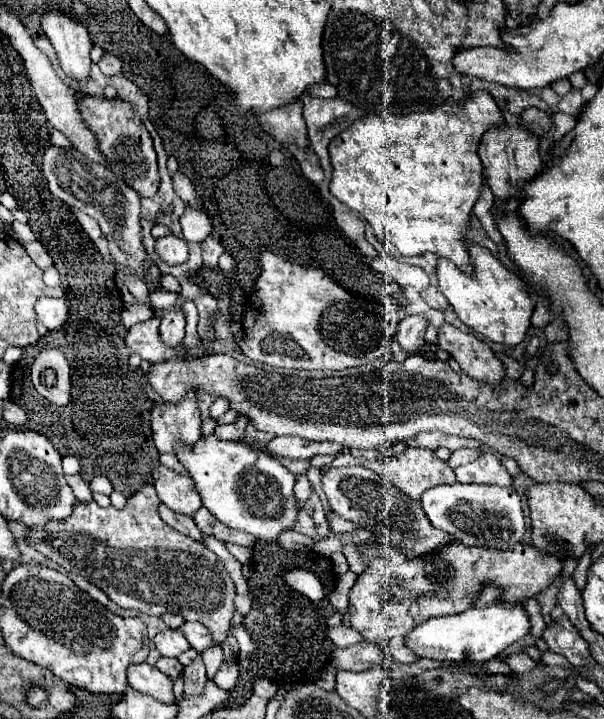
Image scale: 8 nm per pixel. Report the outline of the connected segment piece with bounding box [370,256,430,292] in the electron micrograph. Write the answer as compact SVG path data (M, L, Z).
M388 256L372 258L370 264L378 272L392 276L400 286L410 286L410 288L414 288L418 292L422 292L422 290L426 290L430 286L428 274L418 266L410 266L410 264L404 264L404 262L396 260L396 258L388 258Z

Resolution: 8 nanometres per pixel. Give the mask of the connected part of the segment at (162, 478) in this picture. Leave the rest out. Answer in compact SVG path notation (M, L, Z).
M166 466L154 468L152 476L154 476L154 488L158 492L158 498L172 512L184 514L190 518L198 512L198 508L202 506L202 498L198 490L194 488L192 478L180 476Z

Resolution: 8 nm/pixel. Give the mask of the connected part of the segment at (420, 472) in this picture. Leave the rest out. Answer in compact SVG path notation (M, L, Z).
M408 448L404 454L390 456L386 460L366 458L366 466L376 470L396 488L400 488L408 498L420 500L420 496L440 484L454 484L454 472L444 460L438 460L432 450Z

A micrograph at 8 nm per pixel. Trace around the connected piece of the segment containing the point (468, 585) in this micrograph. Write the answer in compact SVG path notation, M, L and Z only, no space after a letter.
M458 540L444 544L428 556L408 558L400 548L386 548L380 544L358 546L366 570L350 588L350 624L366 642L378 644L388 660L412 664L418 660L406 646L408 630L414 630L428 618L460 614L474 606L474 600L486 586L498 586L502 600L508 604L524 602L544 592L562 572L562 562L554 556L544 556L534 546L516 544L514 550L472 548Z

